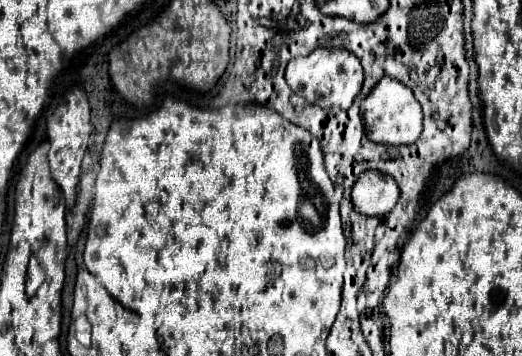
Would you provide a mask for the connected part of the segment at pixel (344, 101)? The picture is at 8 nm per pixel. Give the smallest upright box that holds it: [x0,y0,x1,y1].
[286,49,364,111]

